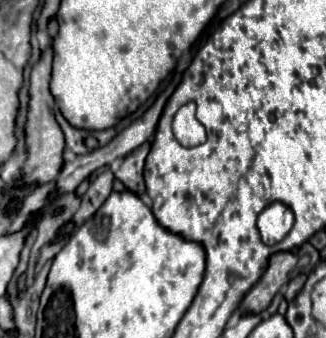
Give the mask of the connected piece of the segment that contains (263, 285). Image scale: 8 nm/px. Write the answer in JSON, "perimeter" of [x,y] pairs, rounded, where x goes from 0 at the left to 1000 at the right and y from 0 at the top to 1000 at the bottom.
{"perimeter":[[[844,746],[825,763],[819,799],[788,828],[788,840],[752,870],[733,911],[745,923],[813,917],[831,899],[837,876],[856,864],[856,852],[887,834],[893,805],[911,793],[911,775],[917,775],[917,757],[899,751],[899,746]]]}

